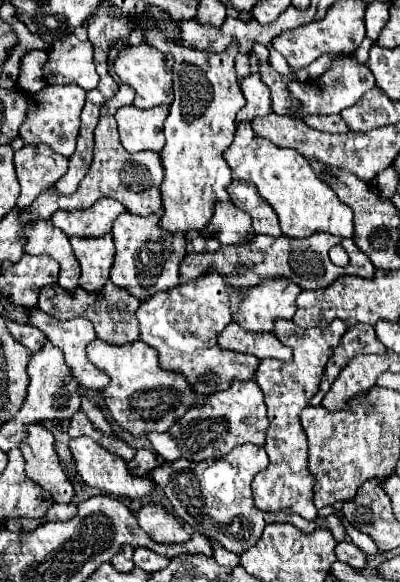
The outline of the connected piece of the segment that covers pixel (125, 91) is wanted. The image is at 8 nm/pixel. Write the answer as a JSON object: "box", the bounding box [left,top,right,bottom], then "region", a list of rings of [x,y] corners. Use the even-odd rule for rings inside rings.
{"box":[101,84,135,116],"region":[[[121,84],[117,94],[109,102],[105,102],[105,106],[101,108],[101,114],[103,116],[113,116],[121,106],[129,106],[133,102],[133,96],[135,96],[133,90],[127,84]]]}

